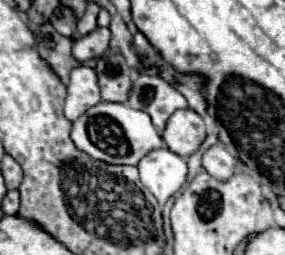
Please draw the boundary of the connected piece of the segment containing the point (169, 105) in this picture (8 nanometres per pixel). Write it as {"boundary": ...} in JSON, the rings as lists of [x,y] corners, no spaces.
{"boundary":[[[137,75],[127,105],[145,111],[151,117],[155,129],[163,131],[169,115],[173,115],[177,109],[185,109],[187,101],[161,77]]]}

